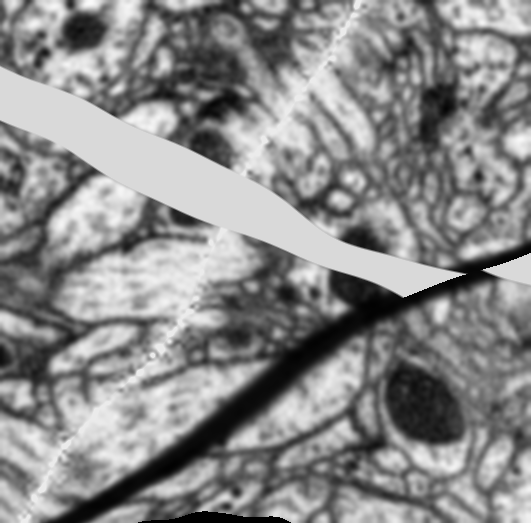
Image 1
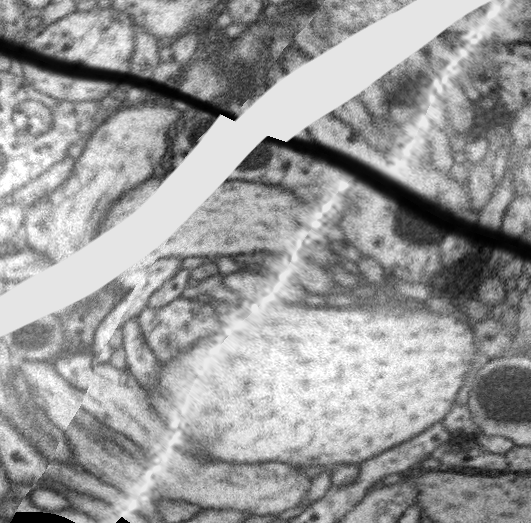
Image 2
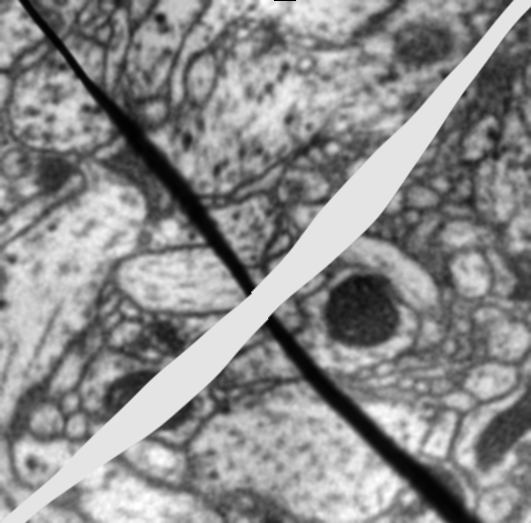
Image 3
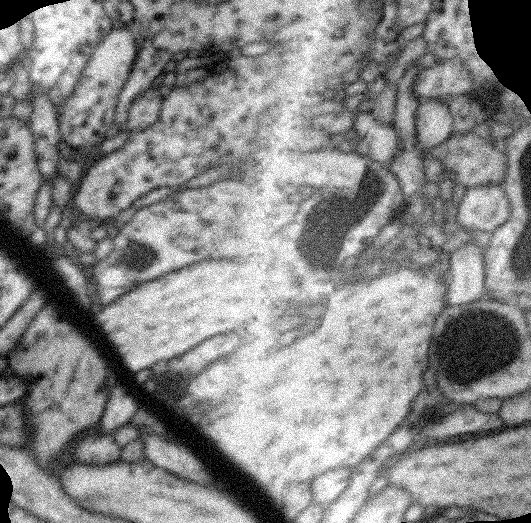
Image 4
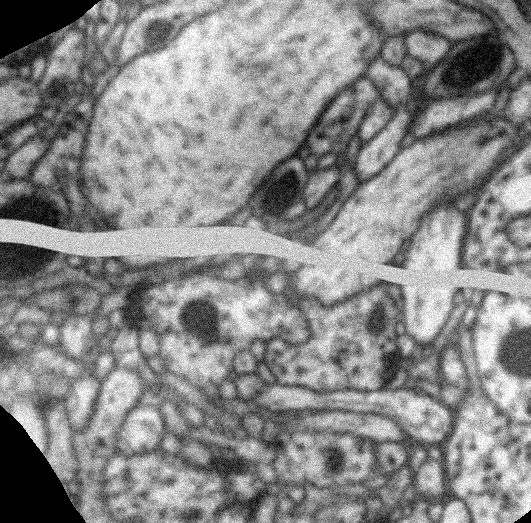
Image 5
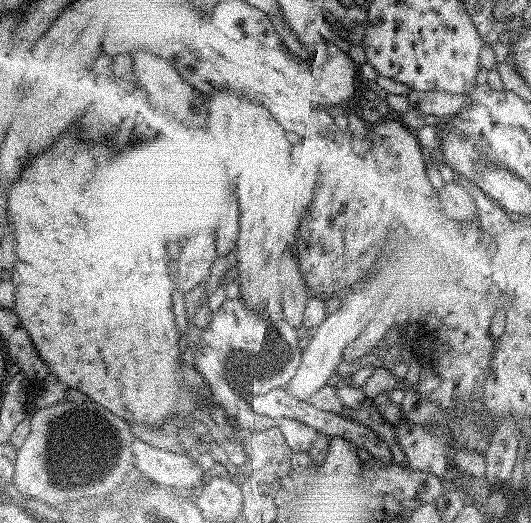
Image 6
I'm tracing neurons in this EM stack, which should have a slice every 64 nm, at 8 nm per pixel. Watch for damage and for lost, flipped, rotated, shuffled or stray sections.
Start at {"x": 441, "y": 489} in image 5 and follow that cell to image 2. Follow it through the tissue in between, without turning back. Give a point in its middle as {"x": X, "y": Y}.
{"x": 246, "y": 6}

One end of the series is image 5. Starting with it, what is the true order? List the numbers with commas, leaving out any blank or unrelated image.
5, 1, 2, 6, 4, 3

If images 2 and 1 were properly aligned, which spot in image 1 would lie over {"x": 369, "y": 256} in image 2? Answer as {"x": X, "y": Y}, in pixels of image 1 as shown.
{"x": 308, "y": 302}

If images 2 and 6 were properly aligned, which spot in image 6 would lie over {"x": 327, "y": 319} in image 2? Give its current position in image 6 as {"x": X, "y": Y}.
{"x": 156, "y": 270}

